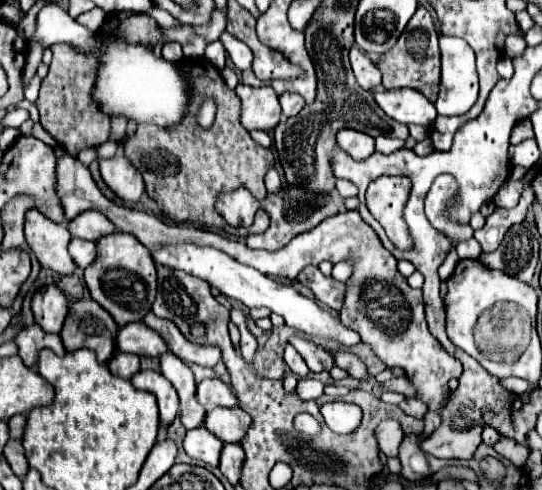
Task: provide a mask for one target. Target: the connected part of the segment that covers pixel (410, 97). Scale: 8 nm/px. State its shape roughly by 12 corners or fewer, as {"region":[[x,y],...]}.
{"region":[[396,88],[374,94],[400,124],[428,128],[436,110],[422,92]]}

